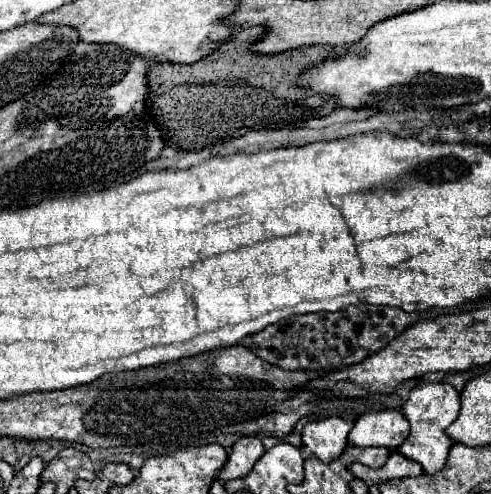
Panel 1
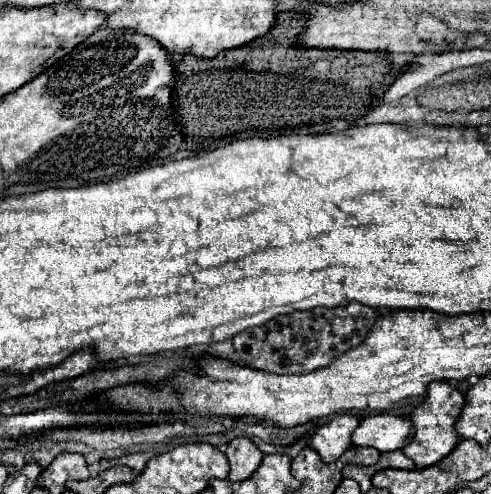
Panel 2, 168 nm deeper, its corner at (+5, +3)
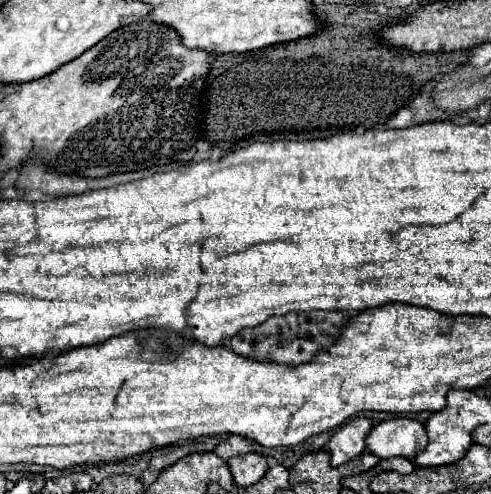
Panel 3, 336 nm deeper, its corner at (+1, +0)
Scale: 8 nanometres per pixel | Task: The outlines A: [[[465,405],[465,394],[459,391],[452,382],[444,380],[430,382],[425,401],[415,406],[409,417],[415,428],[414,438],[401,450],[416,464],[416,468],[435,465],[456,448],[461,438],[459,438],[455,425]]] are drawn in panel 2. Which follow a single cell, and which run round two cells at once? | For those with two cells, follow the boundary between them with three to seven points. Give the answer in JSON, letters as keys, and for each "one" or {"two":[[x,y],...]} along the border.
{"A":"one"}

